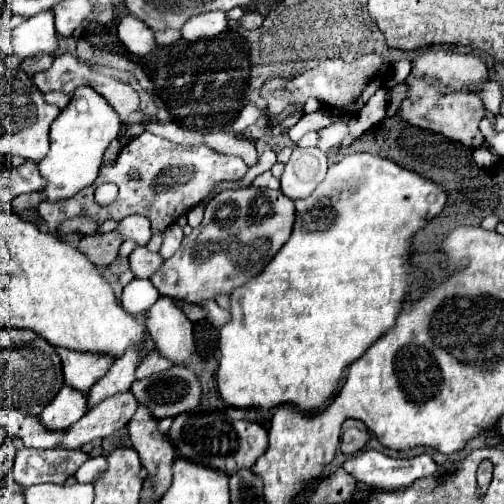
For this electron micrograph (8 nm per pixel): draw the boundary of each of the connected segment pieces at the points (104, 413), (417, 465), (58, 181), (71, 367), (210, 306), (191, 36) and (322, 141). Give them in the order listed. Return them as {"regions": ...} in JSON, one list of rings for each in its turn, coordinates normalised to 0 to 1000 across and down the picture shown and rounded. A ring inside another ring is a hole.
{"regions":[[[[258,774],[202,794],[127,857],[123,889],[135,889],[135,893],[163,889],[187,869],[218,865],[222,857],[246,849],[262,833],[262,821],[270,817],[270,810],[274,810],[274,798]]],[[[726,893],[718,901],[694,905],[683,921],[683,933],[710,956],[770,976],[802,972],[810,960],[865,940],[869,921],[849,901],[821,909],[774,909],[750,893]]],[[[177,171],[157,173],[143,188],[139,206],[119,222],[119,230],[99,250],[99,302],[87,317],[75,321],[79,345],[95,357],[91,373],[91,397],[115,401],[135,397],[143,385],[155,385],[163,373],[179,369],[198,337],[202,306],[218,290],[226,274],[238,266],[238,234],[230,218],[210,202],[210,194],[198,194]]],[[[111,690],[111,698],[123,710],[127,758],[163,778],[175,778],[226,718],[226,706],[218,702],[183,702],[131,690]]],[[[401,599],[397,603],[401,611],[409,611],[413,615],[413,639],[421,643],[421,647],[429,647],[429,651],[437,651],[437,647],[444,647],[444,639],[452,639],[452,631],[456,631],[456,623],[448,619],[448,615],[440,615],[429,599]]],[[[401,24],[381,32],[365,52],[361,52],[361,75],[373,83],[401,79],[401,75],[421,75],[437,63],[444,63],[452,52],[452,36],[444,24]]],[[[663,246],[663,250],[651,250],[639,258],[639,266],[631,266],[631,282],[627,290],[635,298],[655,298],[659,290],[671,290],[675,278],[690,266],[690,250],[687,246]]]]}

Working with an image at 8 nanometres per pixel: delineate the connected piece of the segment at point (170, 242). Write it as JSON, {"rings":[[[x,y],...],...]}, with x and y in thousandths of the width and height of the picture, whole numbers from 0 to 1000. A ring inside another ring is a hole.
{"rings":[[[353,444],[345,448],[333,448],[333,456],[325,456],[325,480],[321,480],[321,492],[317,492],[317,504],[321,512],[337,512],[353,492],[357,492],[357,480],[365,472],[361,464],[361,452]]]}

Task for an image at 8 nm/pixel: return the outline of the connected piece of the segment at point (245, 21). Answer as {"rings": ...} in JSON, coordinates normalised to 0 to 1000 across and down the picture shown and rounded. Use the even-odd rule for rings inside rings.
{"rings":[[[488,24],[480,36],[476,36],[476,48],[492,60],[508,60],[516,48],[520,48],[520,32],[512,24]]]}

